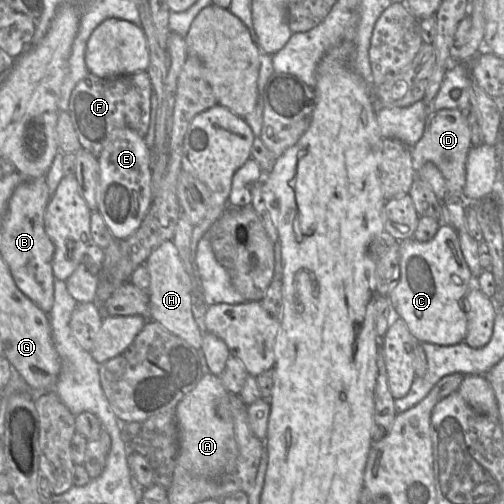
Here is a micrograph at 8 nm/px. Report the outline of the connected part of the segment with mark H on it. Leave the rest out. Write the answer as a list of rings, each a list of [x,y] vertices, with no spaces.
[[[172,241],[163,242],[147,258],[145,265],[150,275],[149,293],[149,319],[159,323],[168,332],[185,340],[197,350],[201,350],[203,328],[201,322],[197,322],[193,314],[193,284],[179,257],[178,250]]]

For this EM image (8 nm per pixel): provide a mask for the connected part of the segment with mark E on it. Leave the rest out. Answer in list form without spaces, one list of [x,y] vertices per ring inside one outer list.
[[[130,128],[115,129],[98,156],[100,182],[97,189],[97,211],[114,239],[123,240],[131,236],[139,228],[152,204],[150,161],[151,150],[144,137]]]

